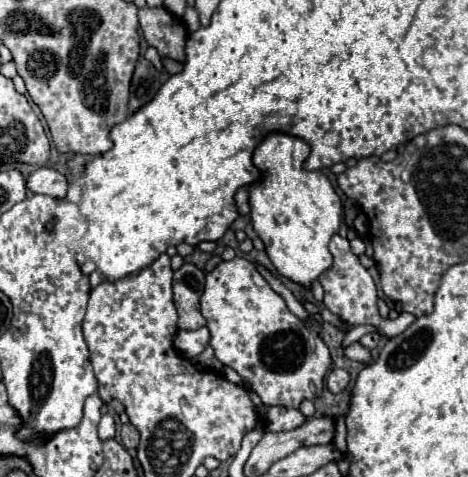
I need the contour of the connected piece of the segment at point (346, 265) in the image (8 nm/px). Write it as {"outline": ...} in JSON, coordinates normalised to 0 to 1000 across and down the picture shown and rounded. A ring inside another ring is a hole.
{"outline":[[[716,493],[703,509],[703,526],[707,526],[716,547],[712,547],[712,560],[682,581],[686,585],[682,593],[694,606],[690,639],[707,656],[724,660],[729,669],[737,669],[750,681],[797,681],[818,706],[844,706],[844,702],[861,698],[878,681],[878,673],[887,673],[887,660],[878,660],[878,656],[853,656],[848,669],[823,669],[810,660],[810,652],[806,652],[806,602],[801,602],[788,568],[767,551],[763,535],[754,535],[741,501]]]}

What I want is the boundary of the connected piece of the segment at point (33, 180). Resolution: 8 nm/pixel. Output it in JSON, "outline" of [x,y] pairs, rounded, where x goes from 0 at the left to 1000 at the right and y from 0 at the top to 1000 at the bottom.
{"outline":[[[83,350],[79,358],[71,358],[58,379],[53,379],[58,396],[71,405],[92,405],[92,409],[109,409],[109,413],[139,413],[143,405],[143,375],[105,350]]]}

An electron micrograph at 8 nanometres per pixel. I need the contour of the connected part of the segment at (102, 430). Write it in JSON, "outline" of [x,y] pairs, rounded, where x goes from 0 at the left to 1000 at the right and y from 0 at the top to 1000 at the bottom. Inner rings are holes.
{"outline":[[[220,870],[212,883],[212,920],[224,925],[237,916],[246,916],[246,883],[237,870]]]}

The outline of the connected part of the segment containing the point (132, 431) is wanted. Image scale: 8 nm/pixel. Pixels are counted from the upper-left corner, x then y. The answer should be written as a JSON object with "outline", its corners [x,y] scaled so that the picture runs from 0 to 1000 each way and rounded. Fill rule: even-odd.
{"outline":[[[280,887],[263,891],[259,895],[259,925],[271,941],[288,941],[297,933],[297,904]]]}

